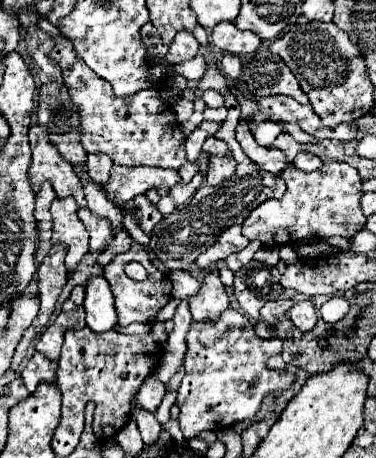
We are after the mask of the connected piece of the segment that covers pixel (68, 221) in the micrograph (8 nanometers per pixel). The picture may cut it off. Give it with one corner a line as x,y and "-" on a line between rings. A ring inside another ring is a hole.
54,198
50,206
50,214
54,220
54,234
52,244
66,246
66,268
74,272
80,258
88,252
88,238
86,228
82,226
78,214
78,206
74,198

